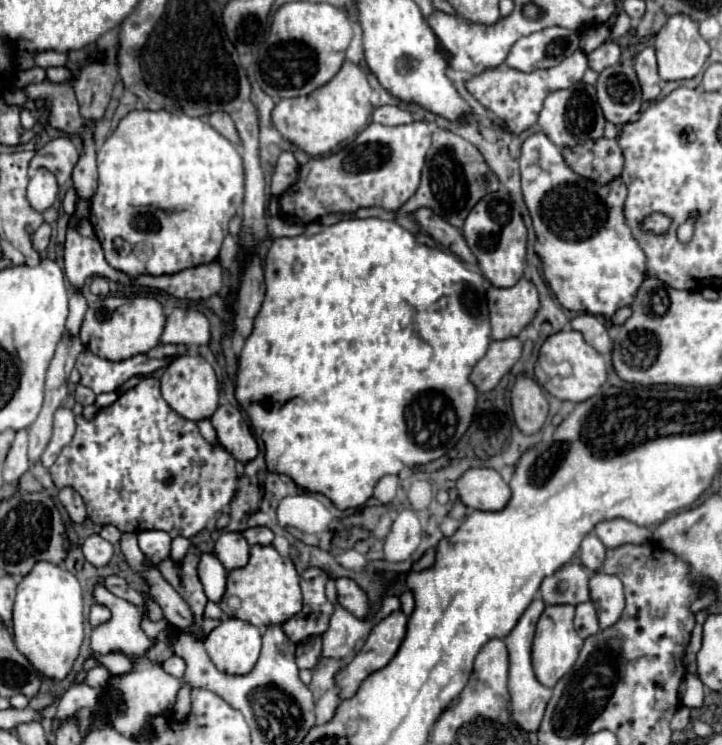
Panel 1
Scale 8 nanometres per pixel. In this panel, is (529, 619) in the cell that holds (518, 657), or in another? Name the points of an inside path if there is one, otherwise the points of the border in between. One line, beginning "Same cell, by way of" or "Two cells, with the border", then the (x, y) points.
Same cell, by way of (518, 638)

